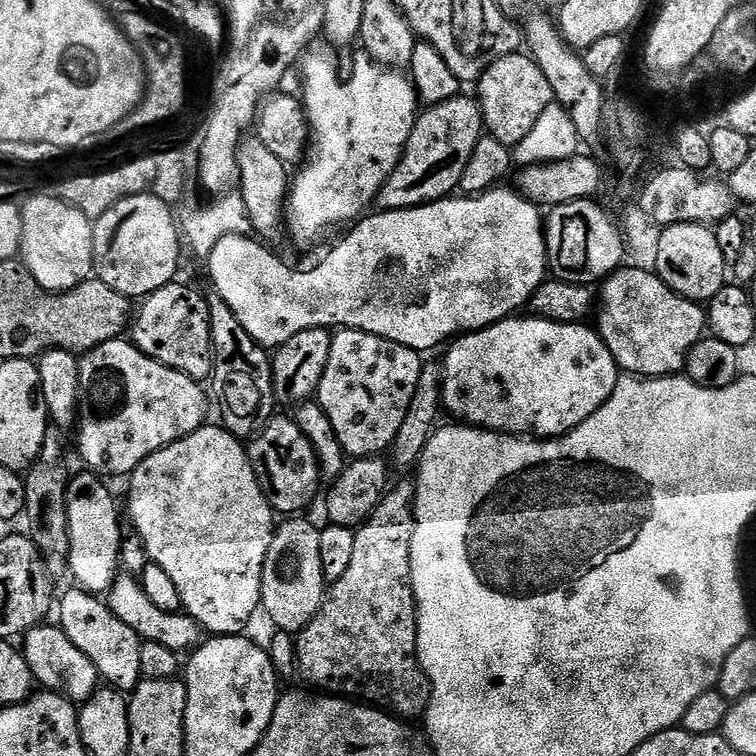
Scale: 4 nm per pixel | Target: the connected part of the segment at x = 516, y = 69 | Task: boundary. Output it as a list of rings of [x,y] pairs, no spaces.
[[[524,52],[496,59],[477,80],[476,87],[476,100],[483,112],[487,135],[506,145],[509,150],[530,134],[534,124],[538,122],[539,115],[546,110],[546,106],[555,101],[546,74],[543,74],[541,67]]]

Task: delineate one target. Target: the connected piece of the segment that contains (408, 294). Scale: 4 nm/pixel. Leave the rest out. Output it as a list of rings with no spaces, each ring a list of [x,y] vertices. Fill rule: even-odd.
[[[497,186],[477,196],[464,196],[459,198],[460,200],[445,198],[434,200],[431,204],[423,204],[417,208],[394,208],[377,211],[377,216],[365,215],[363,219],[353,223],[343,233],[345,236],[309,272],[299,272],[298,269],[291,268],[286,261],[279,260],[270,249],[263,248],[263,246],[268,246],[251,235],[224,235],[222,239],[211,245],[212,253],[208,256],[208,276],[212,279],[213,286],[216,287],[213,288],[215,295],[220,296],[222,302],[226,302],[226,306],[230,306],[230,310],[234,312],[234,318],[242,322],[242,330],[246,330],[246,334],[250,334],[250,338],[254,338],[254,342],[261,344],[265,350],[282,347],[286,342],[290,342],[290,338],[294,338],[294,334],[302,334],[302,330],[353,328],[359,332],[369,332],[378,338],[386,338],[390,342],[398,342],[402,346],[413,348],[418,353],[427,354],[431,348],[438,347],[443,340],[448,342],[461,334],[479,332],[482,328],[497,324],[499,320],[507,320],[509,316],[517,315],[549,275],[548,247],[544,241],[544,220],[541,209],[515,191],[512,192],[507,192],[504,186]]]

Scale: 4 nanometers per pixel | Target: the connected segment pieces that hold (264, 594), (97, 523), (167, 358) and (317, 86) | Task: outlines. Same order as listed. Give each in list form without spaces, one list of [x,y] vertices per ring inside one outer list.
[[[288,518],[272,533],[270,550],[262,570],[260,603],[263,615],[272,619],[273,629],[298,634],[316,617],[324,601],[326,585],[318,551],[320,528],[304,518]]]
[[[85,472],[69,481],[67,488],[68,572],[79,587],[93,594],[107,593],[119,570],[120,546],[124,532],[120,530],[118,510],[111,492],[97,475]]]
[[[173,282],[143,297],[130,321],[130,339],[142,354],[170,366],[192,380],[207,381],[212,375],[212,339],[208,301],[181,282]]]
[[[309,47],[298,64],[300,76],[304,79],[302,105],[304,117],[308,120],[310,139],[306,159],[299,165],[300,173],[291,177],[286,199],[286,228],[292,231],[292,240],[300,248],[318,243],[335,228],[343,229],[359,221],[371,209],[368,207],[377,203],[380,187],[395,170],[404,153],[418,115],[416,87],[403,71],[385,68],[366,54],[360,54],[352,64],[348,80],[340,80],[336,62],[327,52],[329,49],[316,47]]]

